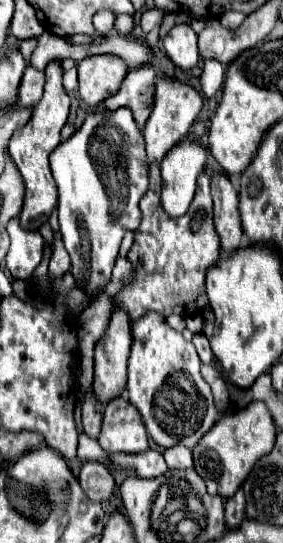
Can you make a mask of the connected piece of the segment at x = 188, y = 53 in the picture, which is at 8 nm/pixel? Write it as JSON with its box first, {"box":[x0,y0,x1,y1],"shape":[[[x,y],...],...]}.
{"box":[164,24,200,70],"shape":[[[174,24],[164,38],[168,58],[182,70],[190,70],[200,62],[198,36],[188,24]]]}

